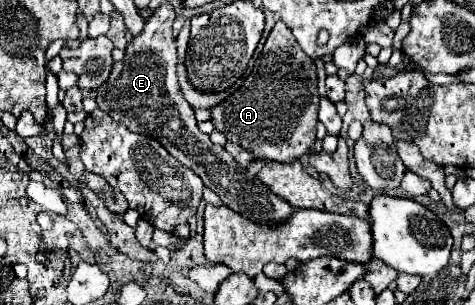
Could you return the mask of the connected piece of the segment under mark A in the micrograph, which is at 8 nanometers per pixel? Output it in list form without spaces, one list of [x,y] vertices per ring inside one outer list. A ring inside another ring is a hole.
[[[276,21],[244,85],[210,109],[212,123],[228,141],[248,149],[256,159],[292,163],[308,153],[316,141],[320,101],[316,83],[314,61],[300,49],[288,25]]]

